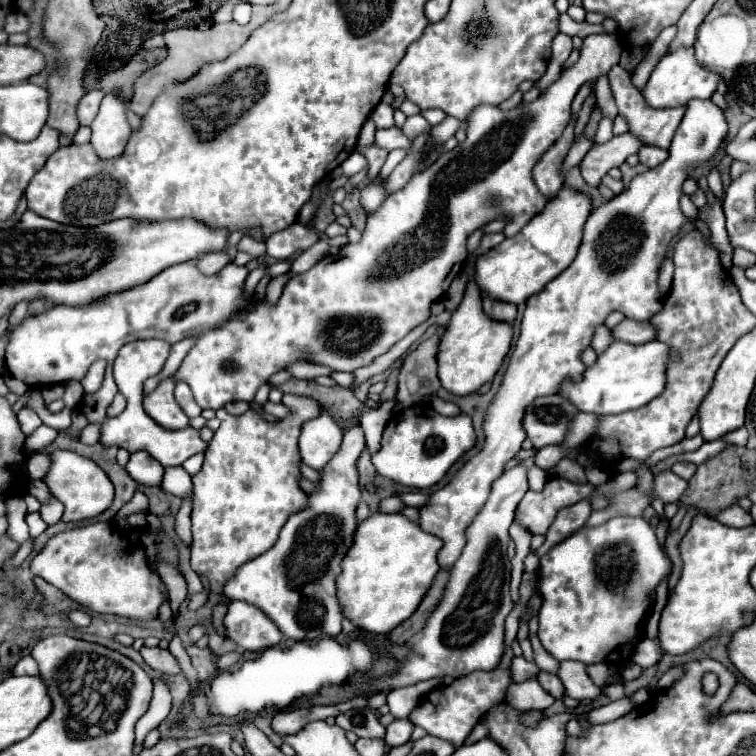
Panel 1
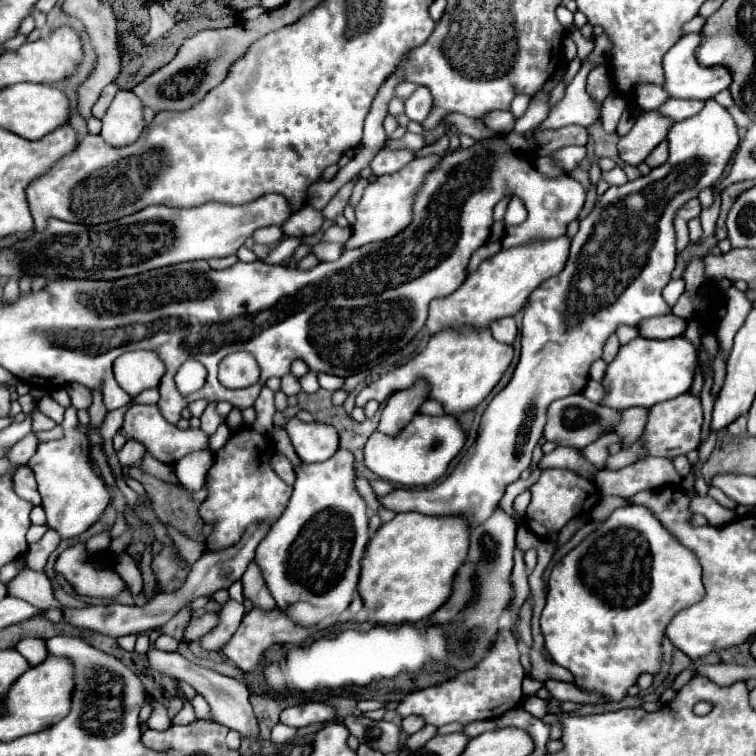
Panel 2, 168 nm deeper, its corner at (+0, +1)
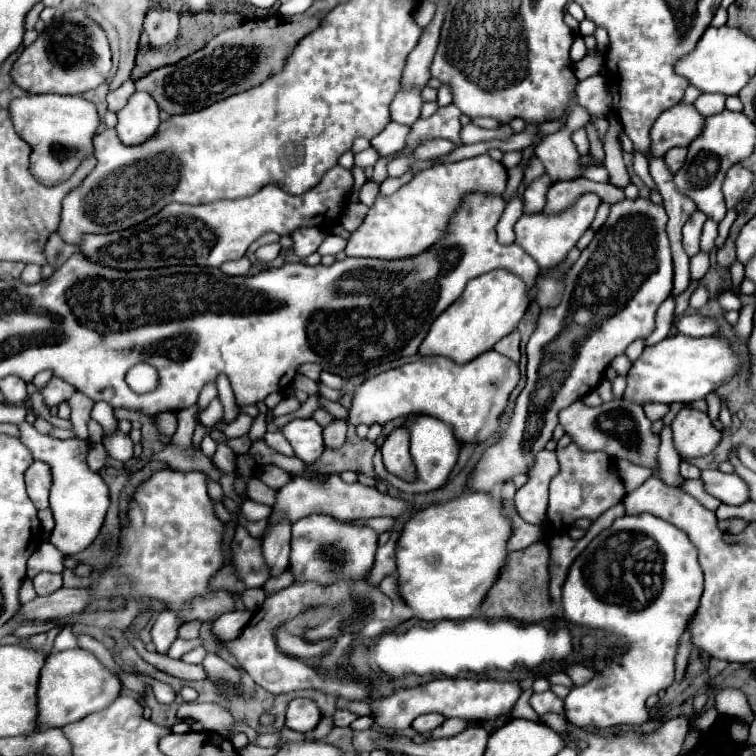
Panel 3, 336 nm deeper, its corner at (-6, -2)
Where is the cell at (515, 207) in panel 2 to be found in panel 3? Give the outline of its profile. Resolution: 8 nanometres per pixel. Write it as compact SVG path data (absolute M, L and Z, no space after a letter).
M542 174L540 178L536 178L528 184L526 194L524 194L526 196L526 206L524 206L526 214L534 214L534 212L540 212L544 208L548 186L552 186L552 180L546 174Z

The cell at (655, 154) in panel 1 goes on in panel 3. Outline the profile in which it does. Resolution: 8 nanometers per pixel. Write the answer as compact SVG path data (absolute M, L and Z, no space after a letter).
M672 148L672 150L668 150L666 156L664 156L668 168L674 170L674 172L678 172L682 168L684 160L686 160L686 152L688 152L688 148Z

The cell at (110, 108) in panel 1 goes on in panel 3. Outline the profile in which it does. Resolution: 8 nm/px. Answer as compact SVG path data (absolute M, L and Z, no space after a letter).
M136 92L130 96L128 104L118 112L118 138L124 144L146 142L160 126L158 104L148 92Z

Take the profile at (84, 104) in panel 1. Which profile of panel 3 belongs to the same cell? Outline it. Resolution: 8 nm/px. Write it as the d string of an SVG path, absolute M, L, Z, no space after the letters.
M126 80L118 90L112 90L108 94L108 110L112 112L118 112L126 106L128 98L136 92L136 86L134 86L134 80Z

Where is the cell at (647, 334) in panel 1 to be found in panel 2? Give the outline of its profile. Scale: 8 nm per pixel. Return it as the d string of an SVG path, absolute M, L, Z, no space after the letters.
M662 315L662 317L650 317L640 321L638 333L646 339L670 339L678 337L686 329L686 319L680 319L676 315Z

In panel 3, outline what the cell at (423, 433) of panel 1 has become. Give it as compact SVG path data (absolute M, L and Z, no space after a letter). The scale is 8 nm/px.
M420 414L420 416L414 416L414 418L408 418L404 424L402 424L408 432L410 432L410 454L412 454L412 460L416 464L416 470L418 470L418 482L404 482L404 480L396 480L396 476L388 474L388 470L384 470L382 466L382 460L380 460L380 452L374 454L374 472L376 472L376 482L380 480L386 480L390 482L396 490L400 492L410 492L410 494L424 494L424 492L430 492L430 490L436 490L440 486L444 486L448 474L452 472L454 464L456 464L456 458L458 458L458 452L460 452L460 446L452 434L452 428L444 422L440 422L438 418L432 418L432 416L426 416L426 414Z

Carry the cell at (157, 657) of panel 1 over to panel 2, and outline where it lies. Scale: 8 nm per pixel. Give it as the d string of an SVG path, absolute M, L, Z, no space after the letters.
M152 647L152 649L148 649L146 655L148 655L148 663L150 663L150 667L154 671L158 671L158 673L162 673L166 677L172 677L176 681L186 681L198 693L202 693L202 697L210 705L210 713L212 713L214 721L226 725L228 729L238 731L242 737L246 737L250 741L260 741L260 727L258 727L258 721L256 721L256 717L252 713L252 705L248 701L250 693L248 693L244 683L240 683L240 681L236 681L232 677L224 677L224 675L220 675L216 671L210 671L206 667L200 667L200 665L188 661L186 657L182 657L178 651L168 653L168 651L160 651L160 649Z

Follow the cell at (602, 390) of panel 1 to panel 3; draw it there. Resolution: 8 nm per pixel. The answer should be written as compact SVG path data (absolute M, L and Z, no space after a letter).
M668 336L656 346L644 348L642 356L632 364L628 372L628 386L624 398L632 402L664 402L664 404L690 404L706 398L722 384L730 382L740 372L740 358L728 338L722 336Z

